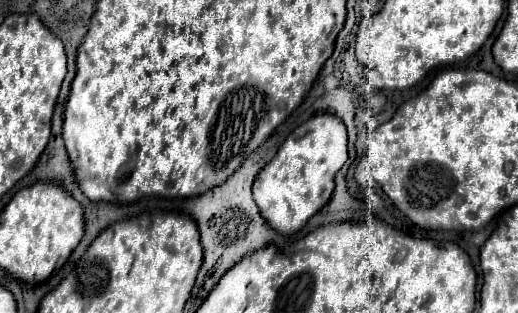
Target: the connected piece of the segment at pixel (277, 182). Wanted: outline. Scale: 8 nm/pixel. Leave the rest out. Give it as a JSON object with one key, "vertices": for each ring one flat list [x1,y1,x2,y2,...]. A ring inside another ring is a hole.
{"vertices":[[318,113,294,129,276,157,254,181,254,201,266,223,282,235,300,231,304,223,330,201,334,193,334,175,346,159,346,127,332,113]]}

